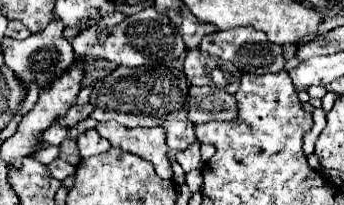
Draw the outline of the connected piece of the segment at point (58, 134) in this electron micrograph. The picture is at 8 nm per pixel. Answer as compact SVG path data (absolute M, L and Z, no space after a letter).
M87 118L87 120L83 120L83 122L79 122L77 126L73 127L63 127L55 123L43 132L41 138L50 145L59 146L65 139L77 138L79 134L83 134L85 130L89 130L93 126L97 126L97 122L93 118Z

